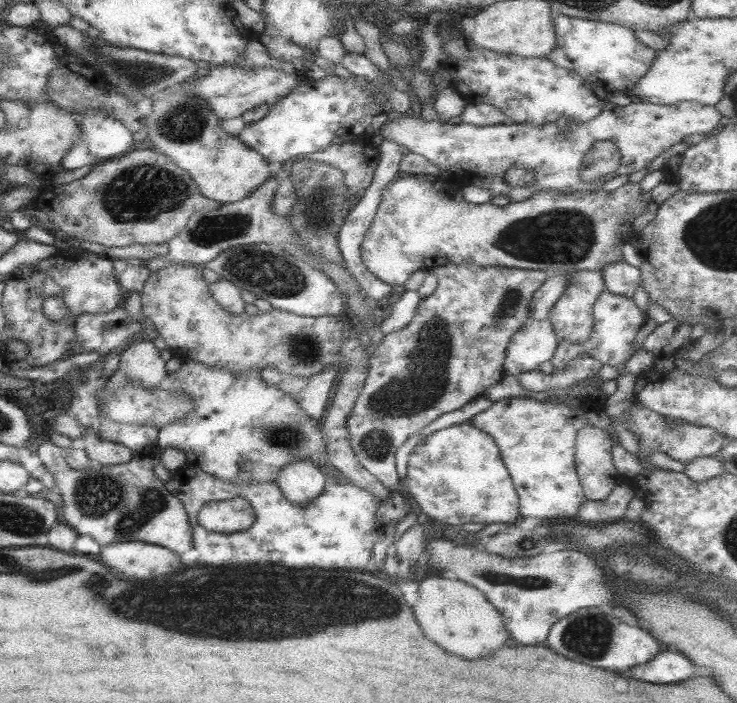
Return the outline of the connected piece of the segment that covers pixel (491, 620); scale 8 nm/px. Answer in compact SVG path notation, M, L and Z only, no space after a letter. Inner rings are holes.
M435 574L418 576L417 603L411 607L423 636L441 646L445 652L461 658L481 658L489 652L510 644L499 612L487 602L484 594L460 580L446 579Z

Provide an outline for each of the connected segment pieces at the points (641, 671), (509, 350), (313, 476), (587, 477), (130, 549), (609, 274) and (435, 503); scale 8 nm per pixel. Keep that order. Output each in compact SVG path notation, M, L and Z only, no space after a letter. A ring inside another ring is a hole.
M662 648L649 662L635 666L624 675L649 684L675 684L697 674L693 674L691 661L679 651Z
M549 318L529 320L509 338L505 347L503 373L517 377L525 372L535 371L541 362L547 362L559 341L553 333Z
M297 460L283 466L274 482L287 502L303 506L321 494L327 480L328 477L309 460Z
M589 424L585 428L581 428L575 436L575 444L573 444L574 468L583 496L587 500L603 500L615 486L630 483L630 477L618 474L613 467L611 445L611 438L605 431Z
M113 542L100 548L97 560L121 579L150 579L182 570L179 554L144 542Z
M615 262L601 270L603 275L603 288L609 294L632 298L637 290L640 290L640 272L637 267Z
M468 421L437 430L417 441L405 469L406 495L415 502L421 518L445 527L463 523L499 524L518 516L517 493L501 460L497 445Z

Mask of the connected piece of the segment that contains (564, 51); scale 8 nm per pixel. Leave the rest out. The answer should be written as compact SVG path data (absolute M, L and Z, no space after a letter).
M565 15L552 17L551 22L555 46L544 57L583 80L639 80L655 58L655 51L639 43L629 27Z

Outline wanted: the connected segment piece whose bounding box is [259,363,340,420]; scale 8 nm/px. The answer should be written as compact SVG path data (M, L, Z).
M333 363L317 371L317 374L297 377L297 375L279 373L273 367L265 367L260 370L259 375L264 383L275 385L279 390L289 393L307 417L319 420L329 400L329 387L333 386L339 369L340 363Z

